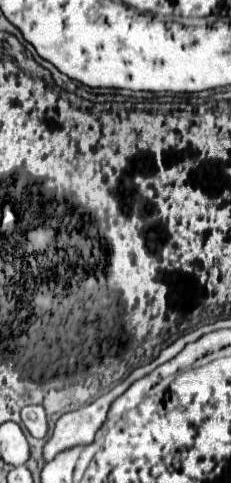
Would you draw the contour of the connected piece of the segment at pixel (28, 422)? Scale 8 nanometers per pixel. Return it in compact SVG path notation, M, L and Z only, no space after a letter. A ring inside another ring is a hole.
M24 406L22 412L22 424L34 438L44 438L48 430L48 416L42 406Z

